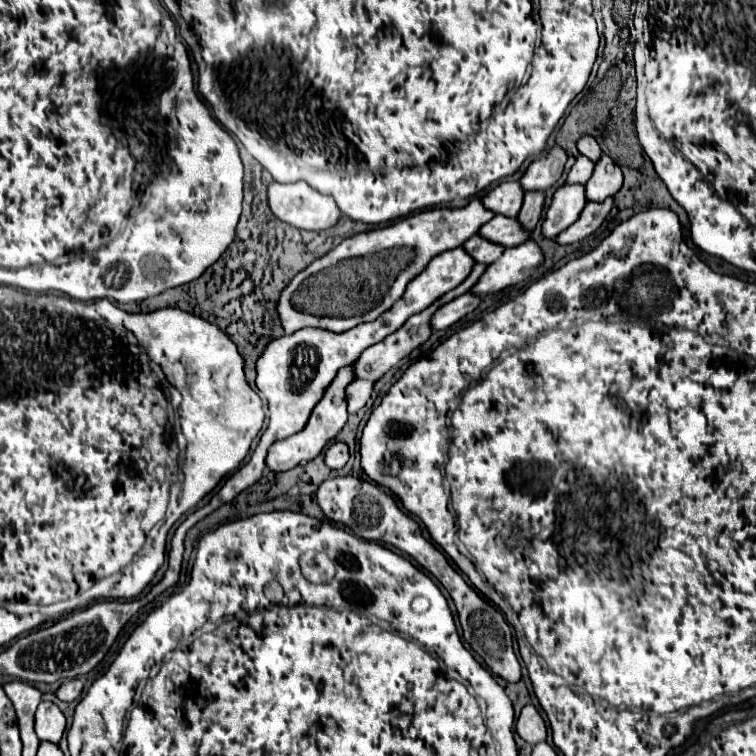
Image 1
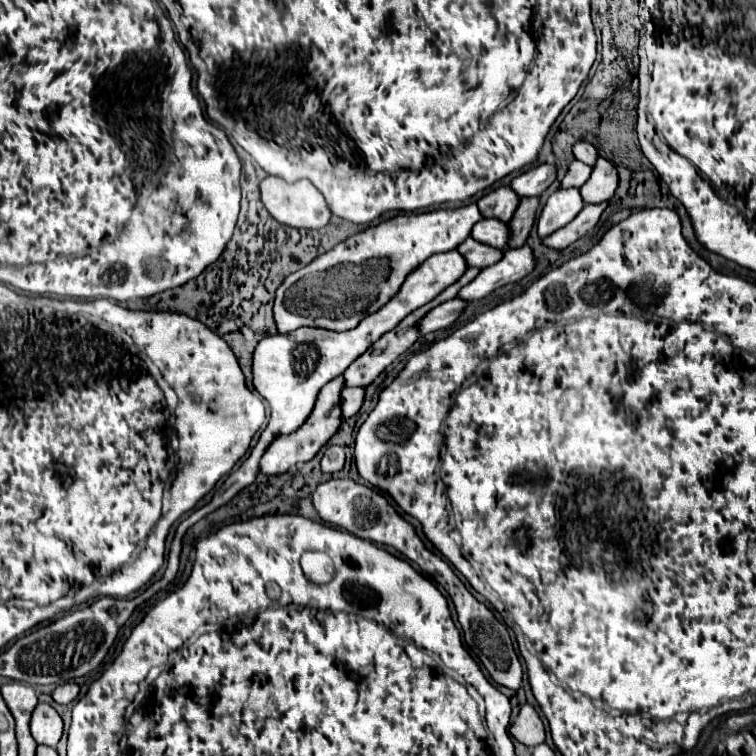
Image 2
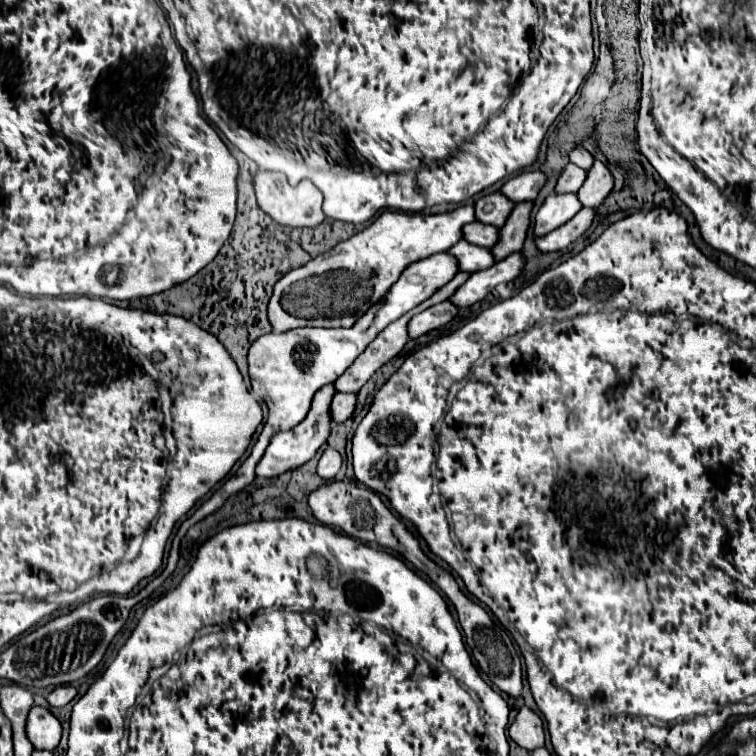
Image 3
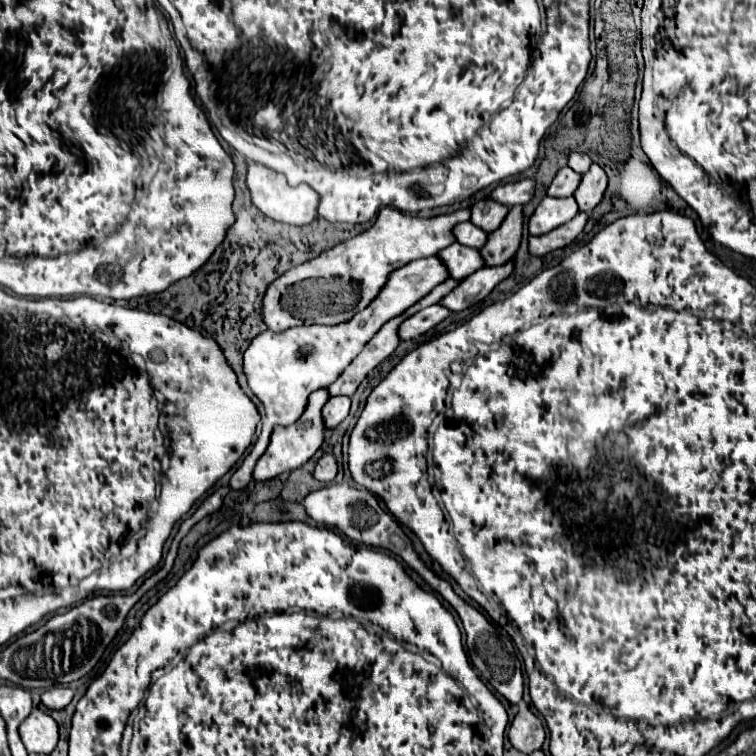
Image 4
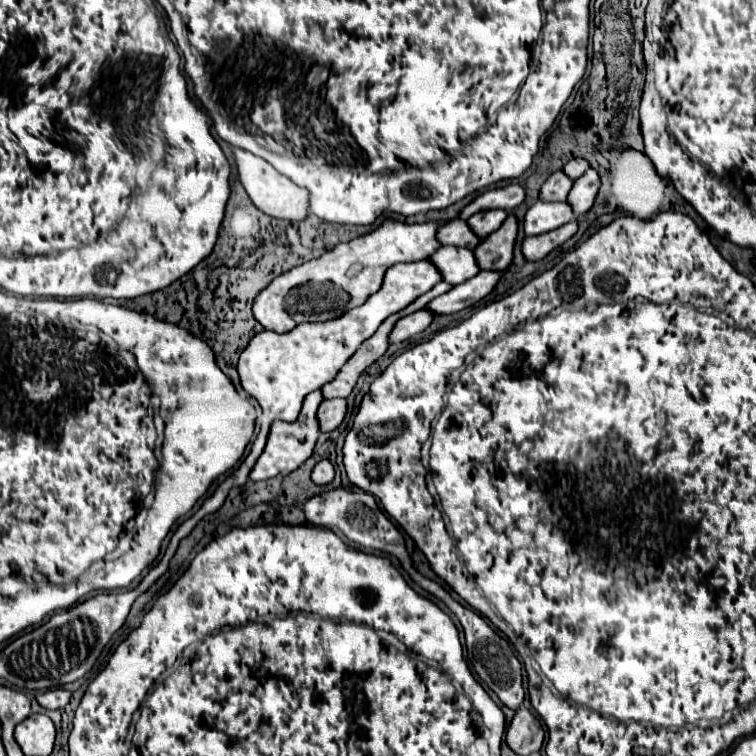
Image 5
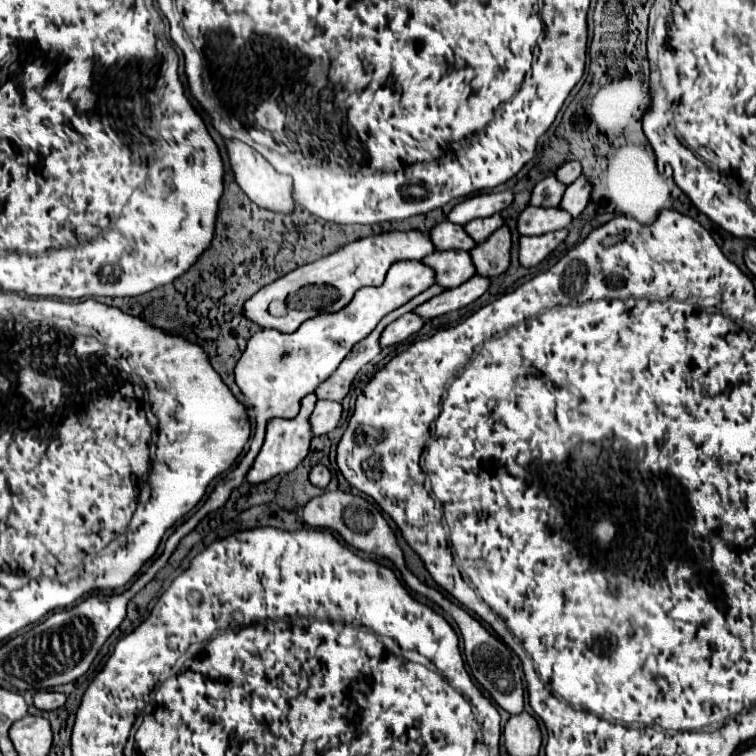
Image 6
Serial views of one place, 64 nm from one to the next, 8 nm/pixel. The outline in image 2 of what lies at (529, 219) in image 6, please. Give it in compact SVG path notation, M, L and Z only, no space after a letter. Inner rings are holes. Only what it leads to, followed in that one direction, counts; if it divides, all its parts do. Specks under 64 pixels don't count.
M578 188L556 190L548 198L548 202L538 218L538 236L546 238L552 232L556 232L558 228L564 228L568 222L572 222L576 218L576 214L582 208L584 208L584 200L582 200Z

